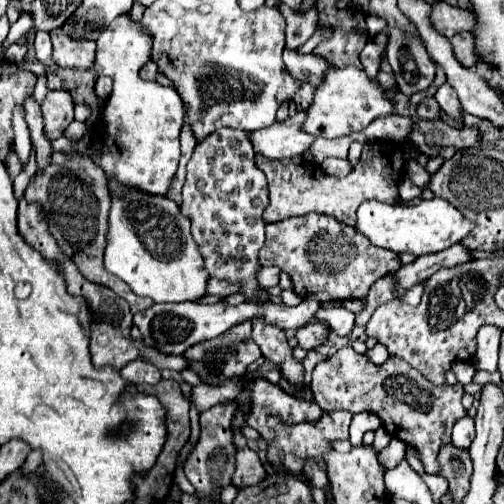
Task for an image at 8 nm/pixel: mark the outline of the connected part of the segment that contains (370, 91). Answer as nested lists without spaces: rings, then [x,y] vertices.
[[[348,66],[348,68],[330,68],[326,70],[322,84],[316,86],[316,94],[312,98],[312,104],[306,110],[306,120],[302,124],[302,130],[312,136],[322,138],[338,138],[346,136],[350,132],[364,130],[372,120],[380,116],[392,114],[394,104],[386,98],[380,84],[370,80],[364,70]]]

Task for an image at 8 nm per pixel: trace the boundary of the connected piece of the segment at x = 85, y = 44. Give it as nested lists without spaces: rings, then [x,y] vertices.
[[[52,30],[52,58],[60,68],[90,68],[96,42],[92,40],[72,40],[62,30]]]

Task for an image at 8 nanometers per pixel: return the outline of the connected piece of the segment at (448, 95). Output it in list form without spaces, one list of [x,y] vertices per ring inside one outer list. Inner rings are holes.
[[[448,82],[438,88],[438,92],[436,92],[434,98],[436,98],[436,102],[440,104],[442,112],[446,112],[452,120],[462,122],[462,108],[460,108],[460,102],[458,102],[456,92],[452,90],[452,86],[448,86]]]

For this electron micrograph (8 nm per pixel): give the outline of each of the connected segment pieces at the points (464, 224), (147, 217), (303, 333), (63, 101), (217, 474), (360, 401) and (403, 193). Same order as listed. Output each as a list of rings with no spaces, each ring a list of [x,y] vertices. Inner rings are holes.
[[[442,198],[420,200],[418,204],[384,204],[376,200],[362,202],[356,216],[358,220],[354,230],[366,236],[372,246],[380,246],[396,254],[408,252],[414,256],[446,250],[452,244],[460,242],[464,236],[468,236],[468,230],[472,228],[472,224],[464,220],[464,216]]]
[[[132,190],[122,200],[112,198],[108,246],[104,266],[122,278],[134,294],[148,296],[154,302],[186,302],[206,296],[210,274],[204,270],[204,258],[190,234],[190,222],[180,214],[170,198],[144,196]]]
[[[312,320],[312,322],[304,324],[302,328],[298,328],[296,338],[304,350],[316,350],[318,346],[328,342],[328,334],[330,334],[330,328],[324,322]]]
[[[66,90],[48,92],[42,102],[42,118],[44,118],[44,134],[52,142],[64,134],[66,126],[74,120],[74,102]]]
[[[222,402],[200,414],[200,440],[198,440],[196,448],[190,452],[184,472],[186,472],[186,478],[190,480],[190,484],[196,488],[196,492],[204,494],[206,500],[212,500],[210,498],[212,492],[222,492],[222,488],[226,488],[230,484],[230,478],[234,474],[236,448],[232,446],[232,430],[230,430],[234,412],[236,412],[236,404]]]
[[[352,346],[340,348],[332,358],[322,360],[312,372],[312,384],[316,404],[324,412],[332,410],[350,410],[358,412],[374,412],[380,416],[384,428],[394,438],[414,446],[420,452],[420,460],[426,474],[440,474],[438,452],[444,444],[450,442],[450,432],[456,420],[466,416],[462,406],[462,384],[454,386],[432,386],[432,382],[424,380],[420,372],[416,372],[416,382],[408,376],[390,378],[384,372],[384,366],[376,366],[368,360],[366,354],[354,352]],[[422,382],[422,390],[418,388]]]
[[[404,176],[404,178],[398,182],[398,192],[400,192],[400,198],[402,198],[404,202],[410,202],[410,200],[414,200],[414,198],[418,198],[418,196],[420,196],[422,188],[414,186],[414,184],[410,182],[410,178],[408,178],[408,176]]]

